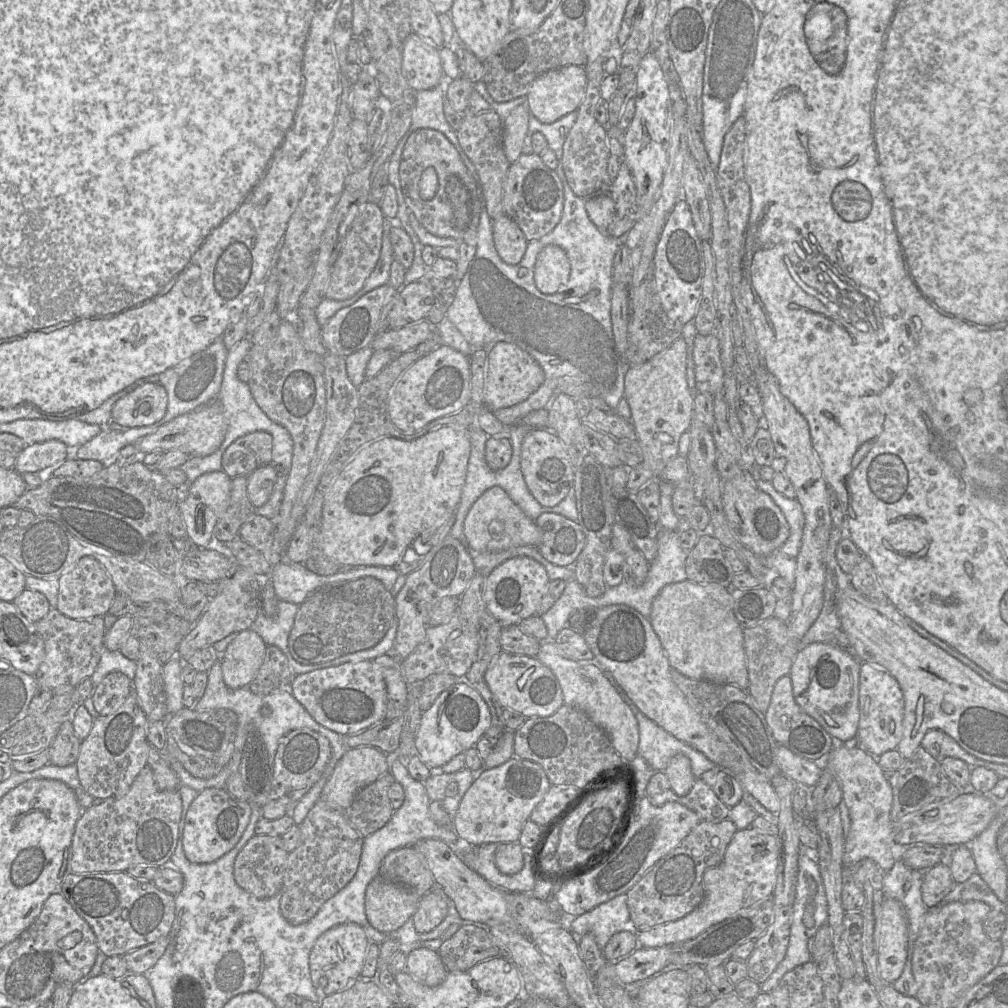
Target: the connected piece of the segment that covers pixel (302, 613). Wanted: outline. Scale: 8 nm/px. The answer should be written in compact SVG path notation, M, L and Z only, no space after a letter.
M374 577L324 587L299 605L288 638L291 656L303 665L319 664L374 647L396 617L395 597Z

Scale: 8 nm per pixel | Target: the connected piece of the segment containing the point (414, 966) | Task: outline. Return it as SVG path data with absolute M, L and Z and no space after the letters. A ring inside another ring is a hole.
M426 947L409 952L406 971L429 987L439 986L448 974L439 953Z

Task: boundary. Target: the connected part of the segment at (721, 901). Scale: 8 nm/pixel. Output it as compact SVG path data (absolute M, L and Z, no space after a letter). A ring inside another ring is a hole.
M752 827L737 830L726 849L723 861L704 873L705 897L702 903L683 918L638 932L639 946L659 948L686 942L739 910L772 897L777 881L778 863L778 835L772 835Z

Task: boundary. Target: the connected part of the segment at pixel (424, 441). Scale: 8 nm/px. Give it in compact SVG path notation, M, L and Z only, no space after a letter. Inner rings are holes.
M436 427L436 430L422 435L416 440L408 441L395 437L381 437L360 448L349 463L337 475L331 483L326 494L322 508L322 520L320 528L320 549L330 559L354 567L394 567L399 560L403 560L403 553L412 542L425 531L433 531L440 527L456 511L460 502L462 490L466 479L467 464L470 456L471 446L468 430L453 427Z

